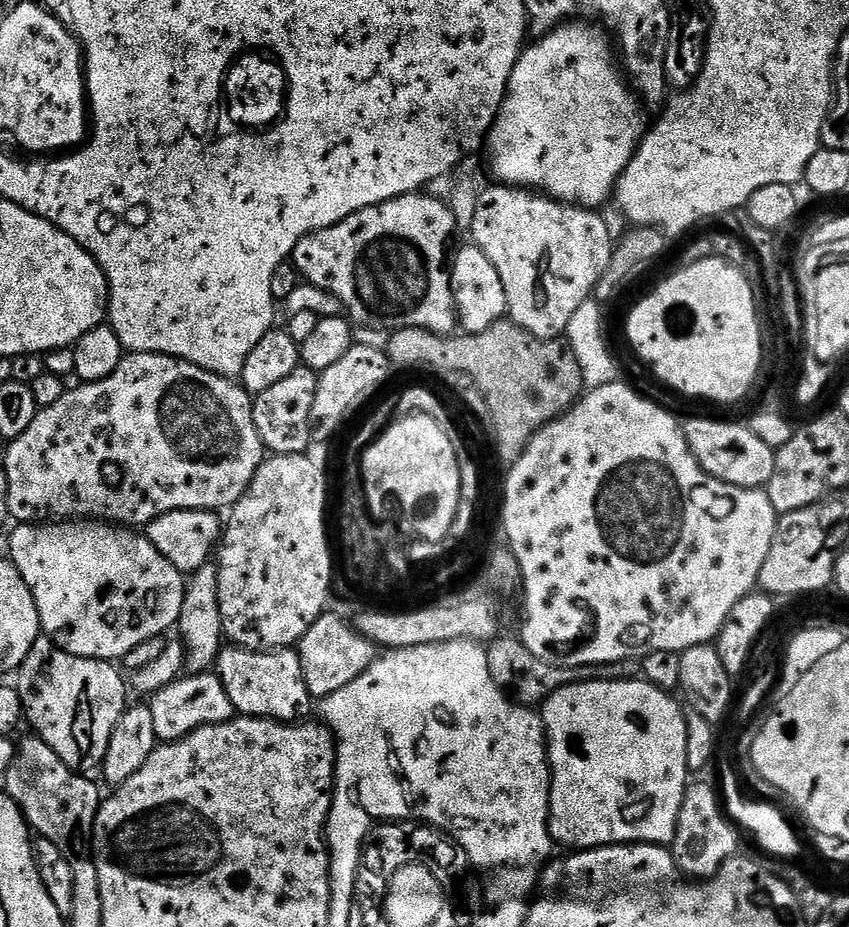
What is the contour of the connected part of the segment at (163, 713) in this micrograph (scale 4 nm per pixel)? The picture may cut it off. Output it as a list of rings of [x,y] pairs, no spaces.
[[[215,674],[185,675],[154,693],[150,707],[154,714],[156,739],[160,742],[181,740],[194,730],[211,724],[224,724],[237,715],[235,706],[230,702],[230,694],[226,694],[226,686],[222,686],[219,676]]]

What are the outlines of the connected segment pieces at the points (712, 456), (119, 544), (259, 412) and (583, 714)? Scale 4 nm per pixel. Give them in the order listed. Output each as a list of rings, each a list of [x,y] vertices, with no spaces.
[[[692,420],[689,424],[683,425],[683,430],[696,461],[714,478],[743,488],[764,488],[770,482],[774,474],[775,451],[766,446],[766,442],[762,442],[762,438],[758,438],[758,434],[754,434],[751,427],[744,425],[743,428],[740,424],[727,424],[724,420]]]
[[[76,518],[71,522],[17,523],[8,536],[7,555],[18,566],[18,574],[26,578],[26,586],[34,594],[43,635],[56,647],[82,658],[119,661],[138,642],[164,636],[167,628],[177,627],[185,577],[148,541],[147,535],[128,526],[97,522],[92,518]]]
[[[301,366],[294,370],[294,374],[282,378],[282,382],[255,393],[252,402],[254,426],[258,426],[258,434],[269,453],[298,456],[307,453],[308,447],[314,444],[310,410],[314,410],[314,394],[318,390],[319,381],[318,373]]]
[[[641,678],[571,684],[544,701],[542,719],[552,770],[548,829],[557,845],[565,844],[568,850],[606,848],[610,844],[671,845],[678,810],[682,810],[684,791],[690,783],[685,709],[676,698]]]

